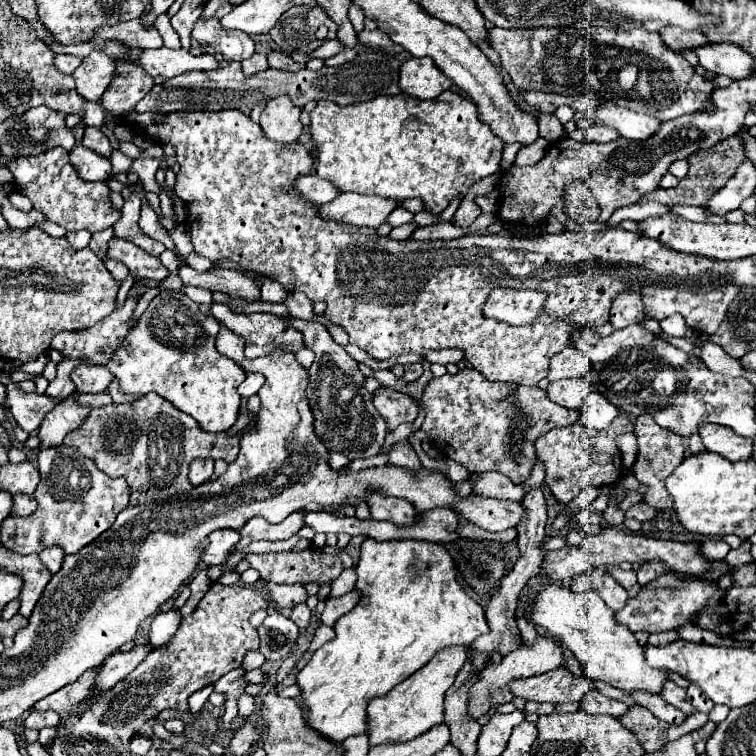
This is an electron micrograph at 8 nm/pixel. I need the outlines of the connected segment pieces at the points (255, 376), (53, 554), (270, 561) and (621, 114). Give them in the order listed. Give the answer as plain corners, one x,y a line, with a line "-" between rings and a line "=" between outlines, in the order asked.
247,373
245,381
239,385
239,395
241,397
251,397
261,389
263,383
265,383
265,377
261,373
=
49,547
49,549
43,549
39,553
39,557
43,559
43,565
51,571
51,573
57,573
59,567
61,567
61,561
63,561
63,551
59,547
=
309,547
299,553
265,553
245,555
249,567
261,573
263,581
273,583
331,583
343,571
337,555
=
607,103
595,111
597,123
605,123
607,127
613,127
619,131
621,137
625,139
649,139
659,131
661,123
655,117
633,113
625,107
617,107
615,103

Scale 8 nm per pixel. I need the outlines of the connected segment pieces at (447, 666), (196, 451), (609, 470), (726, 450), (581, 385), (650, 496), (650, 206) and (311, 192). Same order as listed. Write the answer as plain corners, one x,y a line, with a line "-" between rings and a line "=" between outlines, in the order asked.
449,647
435,655
431,663
413,673
409,679
393,687
385,697
375,697
367,707
367,735
371,745
411,741
431,727
443,723
443,699
447,687
455,681
455,675
463,667
469,655
469,647
=
147,393
133,403
107,405
93,409
89,417
65,437
65,445
77,449
81,455
95,459
97,467
109,477
125,477
131,487
131,505
163,501
167,497
185,491
187,471
193,459
225,459
233,463
239,455
239,437
251,433
255,427
255,415
247,409
247,399
241,399
241,415
249,415
249,425
237,435
205,433
199,423
179,411
173,403
165,401
157,393
=
618,415
603,431
593,431
583,427
583,423
573,423
567,427
557,427
547,431
535,441
537,459
545,465
545,483
559,503
569,503
585,487
609,487
623,477
623,457
615,445
617,435
633,431
633,423
624,415
=
705,423
699,427
699,435
701,435
703,445
709,451
719,453
721,457
725,457
729,461
743,461
753,455
751,441
747,441
745,437
739,437
737,433
733,433
731,429
723,427
723,425
=
559,379
549,383
547,387
549,399
569,409
579,409
587,393
589,393
589,383
585,379
=
639,415
635,419
635,435
637,435
637,461
633,465
633,473
635,477
647,485
647,489
643,491
645,495
645,503
649,503
655,509
665,509
671,507
671,495
665,487
665,479
673,473
673,469
685,459
685,445
683,439
679,435
675,435
673,431
667,431
663,427
659,427
655,423
655,419
651,419
651,415
=
640,199
638,202
622,207
612,214
607,221
607,226
613,229
623,220
641,221
647,217
660,217
670,210
666,205
657,201
=
305,175
295,179
295,191
299,191
307,201
311,203
329,203
331,199
335,199
339,195
337,187
325,179
319,179
317,175

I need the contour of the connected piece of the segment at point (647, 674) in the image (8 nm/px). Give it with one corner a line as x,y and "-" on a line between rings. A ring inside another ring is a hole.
545,577
539,579
543,583
539,589
533,589
535,601
529,613
531,621
573,651
585,671
585,677
593,681
605,681
627,693
633,689
645,689
651,693
661,691
661,685
667,679
665,671
647,667
643,659
643,647
639,647
635,635
627,631
627,627
619,627
619,623
615,623
615,613
607,607
607,603
603,603
599,591
589,587
583,593
575,593
569,587
549,583

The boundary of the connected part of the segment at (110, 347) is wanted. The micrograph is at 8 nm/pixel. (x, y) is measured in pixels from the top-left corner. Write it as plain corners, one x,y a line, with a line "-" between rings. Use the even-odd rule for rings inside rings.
141,279
141,283
145,287
141,287
141,289
139,287
133,287
129,291
129,295
127,295
127,301
125,301
123,309
113,311
111,315
107,315
107,319
101,319
91,329
83,329
83,331
77,331
77,333
59,333
59,335
55,335
55,339
51,341
51,347
53,349
59,349
67,357
87,357
91,361
91,365
105,365
109,361
111,353
123,343
127,331
133,327
133,323
129,323
129,319
133,315
133,309
137,305
137,299
147,291
147,287
157,287
157,281
151,281
151,279

